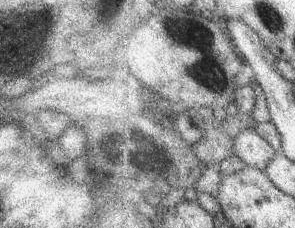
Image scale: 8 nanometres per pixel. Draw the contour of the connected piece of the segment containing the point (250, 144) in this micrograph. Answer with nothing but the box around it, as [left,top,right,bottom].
[235,129,279,170]

